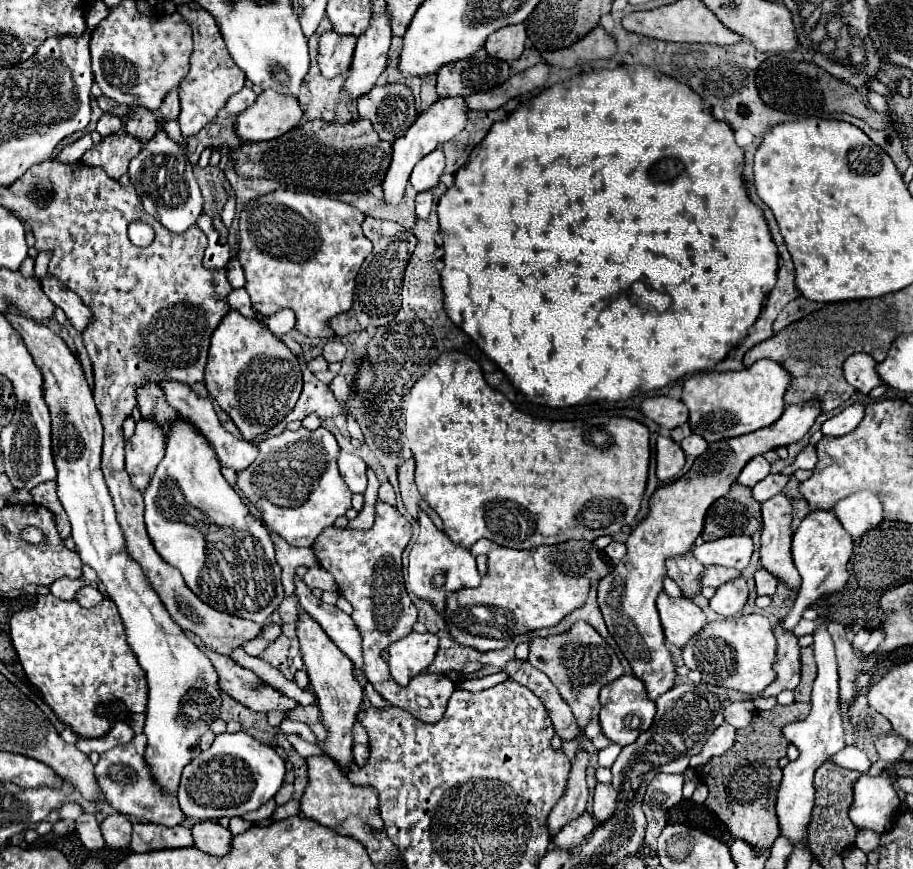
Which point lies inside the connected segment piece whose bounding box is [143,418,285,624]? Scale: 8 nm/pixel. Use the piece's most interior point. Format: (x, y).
(226, 557)

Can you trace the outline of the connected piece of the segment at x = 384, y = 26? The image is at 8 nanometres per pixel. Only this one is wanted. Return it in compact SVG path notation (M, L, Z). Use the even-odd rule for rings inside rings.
M385 10L381 14L373 14L365 34L357 38L353 64L345 82L345 90L351 96L363 96L375 86L377 78L383 74L387 66L391 38L393 32L389 26L389 12Z

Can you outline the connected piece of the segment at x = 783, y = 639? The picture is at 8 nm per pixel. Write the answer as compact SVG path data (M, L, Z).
M781 620L773 626L775 638L777 638L777 680L765 688L759 696L777 696L781 690L793 690L799 684L801 678L801 646L797 642L797 636L791 630L785 630L781 626Z

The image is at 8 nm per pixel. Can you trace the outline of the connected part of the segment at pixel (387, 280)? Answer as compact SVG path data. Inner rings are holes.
M365 218L363 234L373 242L373 250L365 258L357 274L353 306L345 314L337 314L329 320L329 326L333 328L337 336L345 336L349 332L361 332L369 326L385 326L395 318L395 314L401 308L399 296L401 296L401 286L403 286L403 272L417 246L417 238L413 236L413 232L391 220Z

